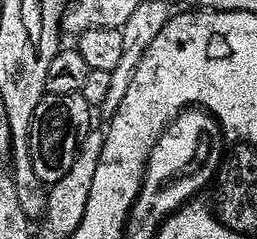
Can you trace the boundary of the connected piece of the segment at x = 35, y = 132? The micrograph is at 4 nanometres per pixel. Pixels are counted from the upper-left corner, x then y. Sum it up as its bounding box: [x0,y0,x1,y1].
[27,92,93,183]

